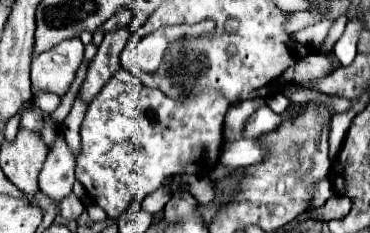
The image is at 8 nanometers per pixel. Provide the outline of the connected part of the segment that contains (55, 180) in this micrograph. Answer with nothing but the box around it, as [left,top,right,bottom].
[38,139,76,203]

